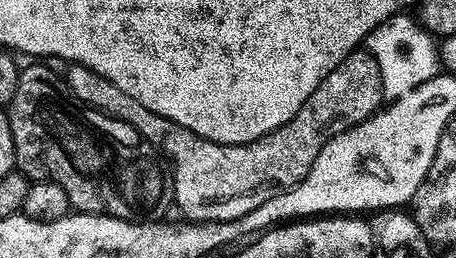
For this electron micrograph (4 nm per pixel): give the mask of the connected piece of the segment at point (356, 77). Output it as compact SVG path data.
M358 49L323 77L319 89L303 101L303 109L299 109L291 121L248 143L227 145L199 137L191 129L183 129L183 125L175 125L175 121L151 113L147 105L139 105L135 97L127 97L119 85L107 81L107 77L99 77L99 73L87 65L68 64L63 78L80 103L94 107L104 115L112 115L114 119L122 119L153 144L162 156L171 160L175 207L185 214L182 216L186 220L194 223L238 219L251 213L251 209L259 209L259 205L271 201L271 197L299 185L303 177L311 173L311 165L315 165L315 157L319 157L327 141L371 118L383 103L379 65L368 50Z

